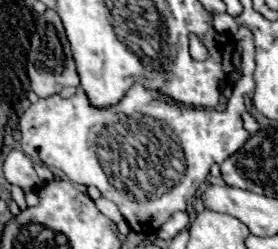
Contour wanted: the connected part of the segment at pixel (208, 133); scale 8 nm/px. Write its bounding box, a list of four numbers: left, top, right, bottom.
[20,27,254,233]

